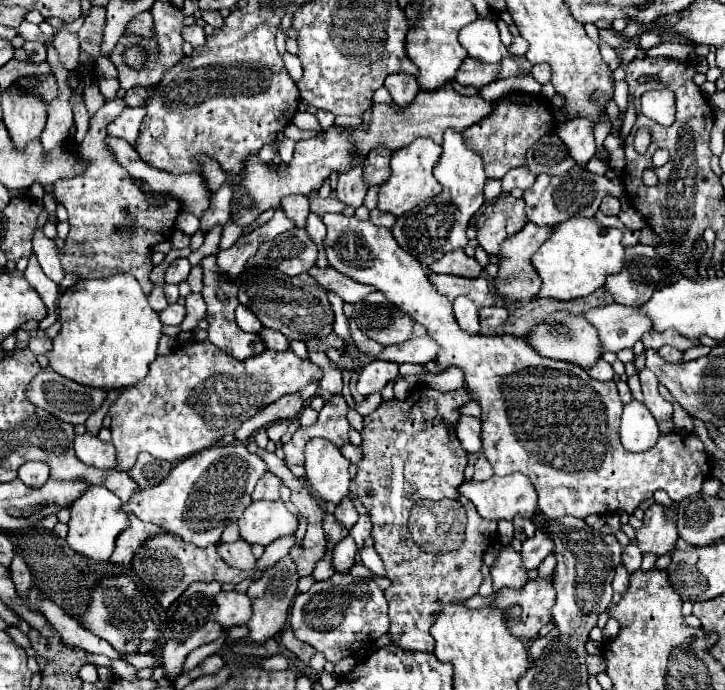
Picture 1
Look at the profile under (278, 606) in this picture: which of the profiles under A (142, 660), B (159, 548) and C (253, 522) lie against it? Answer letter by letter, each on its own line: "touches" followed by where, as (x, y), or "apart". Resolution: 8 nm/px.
A: apart
B: touches (260, 577)
C: apart

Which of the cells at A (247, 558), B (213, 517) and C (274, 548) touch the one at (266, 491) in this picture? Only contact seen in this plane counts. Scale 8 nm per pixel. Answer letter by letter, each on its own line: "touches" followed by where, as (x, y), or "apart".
A: apart
B: touches (256, 484)
C: apart

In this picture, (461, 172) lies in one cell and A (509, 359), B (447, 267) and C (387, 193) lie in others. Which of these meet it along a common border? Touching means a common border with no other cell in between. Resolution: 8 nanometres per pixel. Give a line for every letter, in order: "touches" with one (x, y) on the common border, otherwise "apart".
A: touches (407, 250)
B: touches (444, 255)
C: touches (435, 178)

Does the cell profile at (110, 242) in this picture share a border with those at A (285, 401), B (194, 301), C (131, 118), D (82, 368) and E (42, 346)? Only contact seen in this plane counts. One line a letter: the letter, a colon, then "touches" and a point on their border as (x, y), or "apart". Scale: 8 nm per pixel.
A: apart
B: apart
C: touches (114, 119)
D: touches (117, 273)
E: apart

